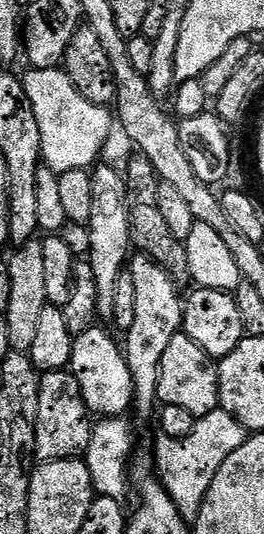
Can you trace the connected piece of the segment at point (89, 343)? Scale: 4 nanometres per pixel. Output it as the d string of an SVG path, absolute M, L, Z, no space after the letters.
M101 326L90 328L79 336L74 337L73 354L69 370L77 378L81 386L82 397L85 398L89 412L106 418L120 416L126 413L134 403L132 375L129 366L122 355L120 345L103 330Z

